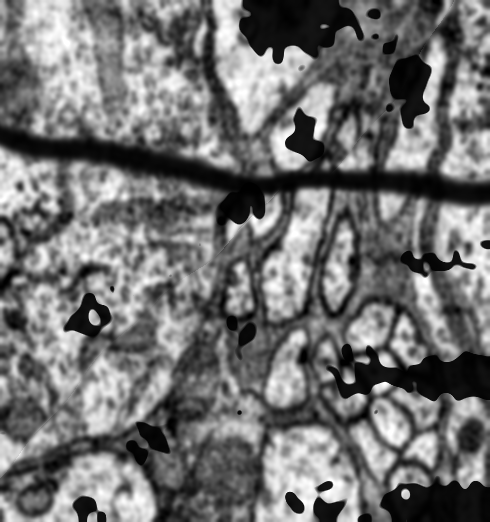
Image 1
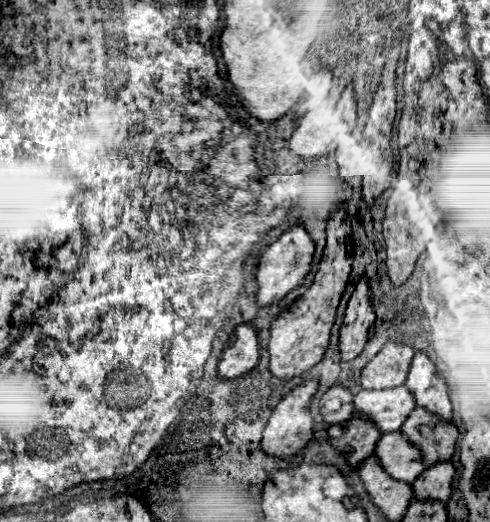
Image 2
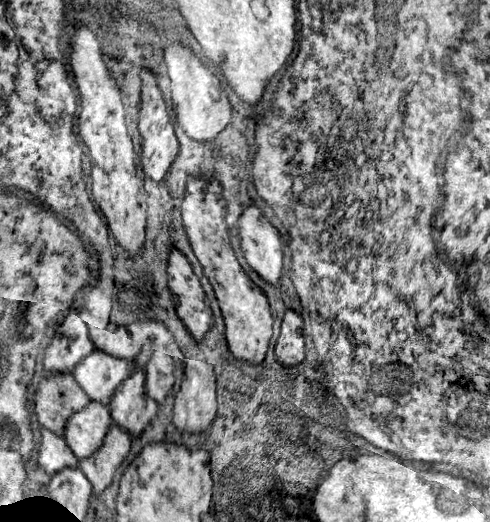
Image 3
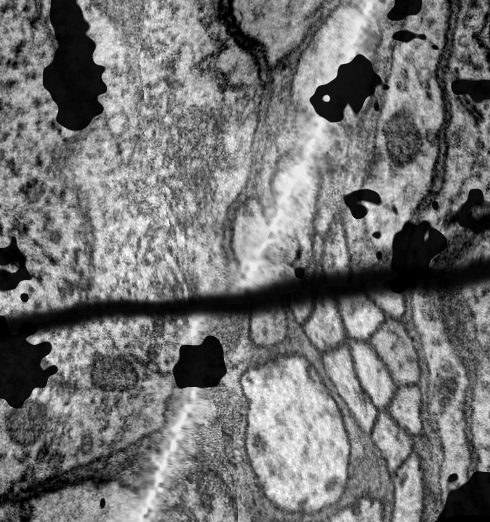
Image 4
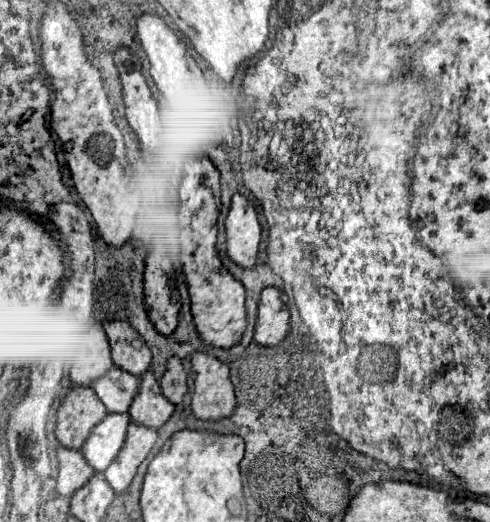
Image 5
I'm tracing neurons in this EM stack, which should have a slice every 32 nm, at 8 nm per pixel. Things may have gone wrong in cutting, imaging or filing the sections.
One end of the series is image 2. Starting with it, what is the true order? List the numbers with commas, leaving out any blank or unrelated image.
2, 1, 3, 5, 4

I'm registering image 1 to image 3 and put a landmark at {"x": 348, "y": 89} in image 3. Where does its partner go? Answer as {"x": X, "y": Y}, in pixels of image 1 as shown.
{"x": 152, "y": 122}

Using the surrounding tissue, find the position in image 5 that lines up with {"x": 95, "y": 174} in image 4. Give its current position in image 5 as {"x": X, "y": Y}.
{"x": 398, "y": 121}

